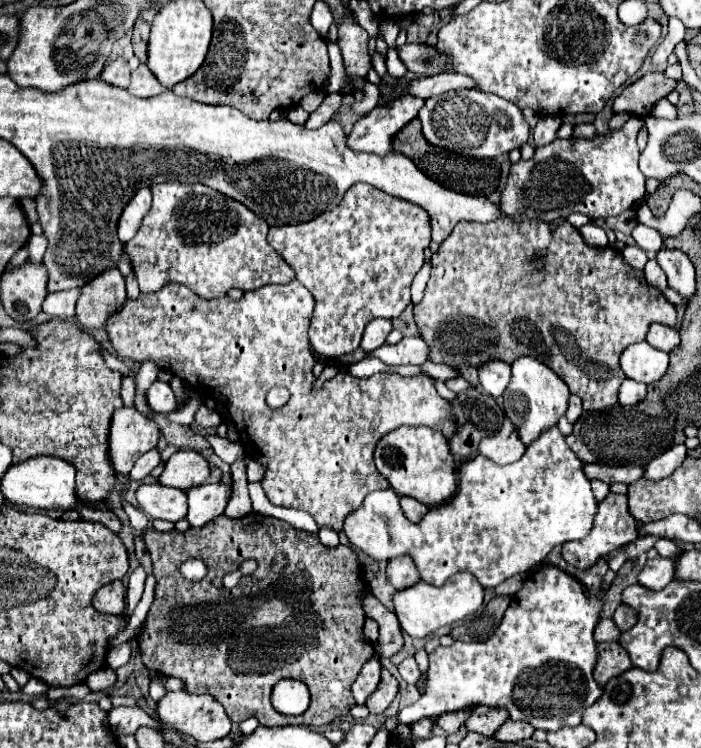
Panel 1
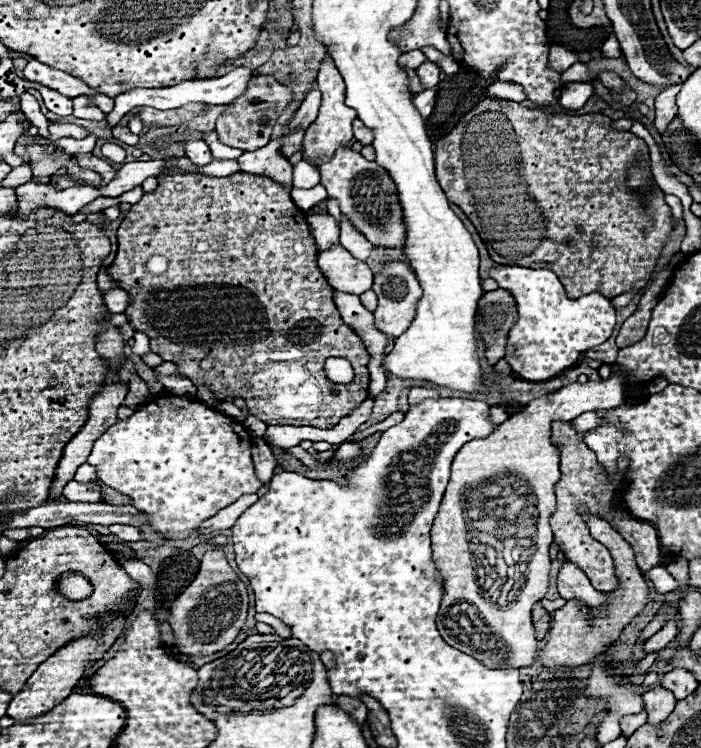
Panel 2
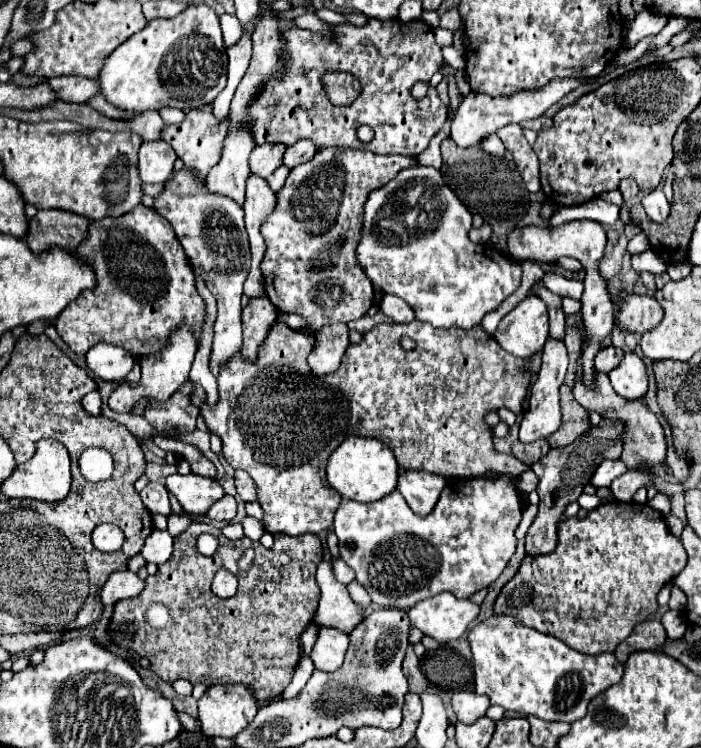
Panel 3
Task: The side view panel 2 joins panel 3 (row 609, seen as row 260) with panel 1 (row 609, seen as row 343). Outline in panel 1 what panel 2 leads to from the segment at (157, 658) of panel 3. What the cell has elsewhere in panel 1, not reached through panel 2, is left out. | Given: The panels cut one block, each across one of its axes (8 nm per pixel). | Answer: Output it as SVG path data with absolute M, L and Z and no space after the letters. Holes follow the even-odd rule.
M252 512L252 514L244 516L244 518L236 518L236 520L234 520L234 518L228 518L228 516L218 516L216 520L210 520L204 528L190 528L190 530L186 530L186 532L178 532L178 530L170 530L170 532L146 530L144 540L146 540L146 546L148 546L150 556L152 556L154 576L156 576L156 580L158 580L158 584L156 584L156 600L154 600L150 612L148 612L148 618L146 618L144 626L142 626L140 636L138 636L138 644L140 644L140 652L142 652L142 662L144 662L146 668L156 670L156 672L160 672L160 674L164 674L164 676L180 678L180 680L184 682L184 690L190 692L190 694L212 694L212 696L224 706L224 710L226 710L226 714L228 714L228 718L230 718L232 722L242 722L242 720L246 720L246 718L250 718L250 716L256 716L256 718L262 722L262 726L284 726L284 724L288 724L288 726L326 726L326 724L332 724L336 718L348 716L348 710L350 710L350 706L354 704L354 696L352 696L352 692L350 692L350 686L352 686L352 682L356 680L356 676L358 676L362 664L374 654L374 652L372 652L372 642L370 642L370 640L364 636L364 632L362 632L362 626L364 626L364 618L366 618L366 616L364 616L364 610L362 610L362 606L360 606L360 594L362 594L362 590L364 590L364 582L362 582L362 578L360 578L360 564L358 564L358 558L356 558L356 554L352 552L350 546L342 546L342 544L340 544L338 548L326 548L326 546L320 544L320 540L318 540L316 534L296 530L296 528L292 528L288 522L282 522L282 520L270 518L270 516L260 516L260 514L256 514L256 512ZM278 550L282 550L284 556L286 556L286 560L290 562L288 568L286 568L286 572L280 574L280 576L272 572L272 560L274 560L274 556L276 556ZM188 558L200 558L200 560L204 560L206 566L208 566L208 574L206 574L200 582L190 582L190 580L186 580L186 578L182 576L180 566L182 566L182 562L186 562ZM248 558L256 558L258 564L260 564L260 570L256 570L256 572L250 574L250 576L242 576L242 580L238 582L238 586L236 586L234 590L224 588L224 584L222 584L224 574L238 570L238 568L242 566L242 562L248 560ZM280 678L300 678L302 682L308 684L310 696L312 696L312 702L310 702L310 710L308 710L308 712L304 712L304 714L298 716L298 718L284 718L284 716L280 716L278 712L274 712L274 708L272 708L272 704L270 704L270 690L272 690L272 686L274 686Z

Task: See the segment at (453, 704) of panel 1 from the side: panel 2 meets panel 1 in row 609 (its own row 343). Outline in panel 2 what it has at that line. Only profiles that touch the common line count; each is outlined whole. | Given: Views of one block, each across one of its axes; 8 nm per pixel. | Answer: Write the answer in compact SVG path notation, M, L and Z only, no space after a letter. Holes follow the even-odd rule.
M496 266L490 276L500 288L508 288L516 298L520 320L508 336L506 360L512 370L530 382L550 380L556 374L574 366L586 350L606 342L614 330L616 316L608 298L598 292L580 296L578 300L566 298L564 286L552 270L522 268L522 266Z

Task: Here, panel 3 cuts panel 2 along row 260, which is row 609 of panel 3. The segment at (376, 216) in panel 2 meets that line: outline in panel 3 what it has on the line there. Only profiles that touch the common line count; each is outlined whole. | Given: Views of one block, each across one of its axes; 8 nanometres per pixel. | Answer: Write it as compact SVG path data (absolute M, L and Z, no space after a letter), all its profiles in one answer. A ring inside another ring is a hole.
M500 474L498 478L450 480L442 490L436 508L424 518L410 510L400 492L392 492L370 504L342 498L332 526L338 536L342 560L356 572L356 580L366 586L372 602L382 608L408 610L416 602L442 590L452 592L456 598L470 598L474 592L488 588L502 574L516 550L514 530L522 518L516 480L518 476L514 474Z

